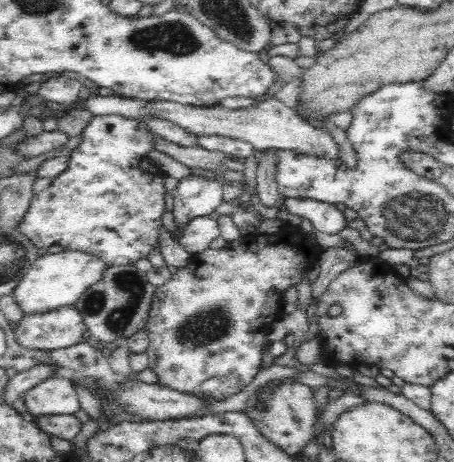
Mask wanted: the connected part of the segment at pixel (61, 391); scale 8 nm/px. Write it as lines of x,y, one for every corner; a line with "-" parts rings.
56,374
37,382
20,398
27,406
27,413
35,416
72,415
79,410
79,399
73,383

